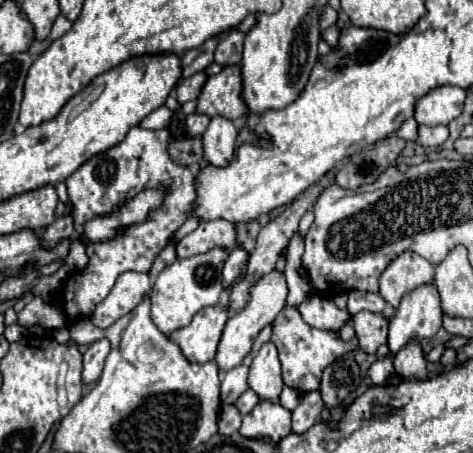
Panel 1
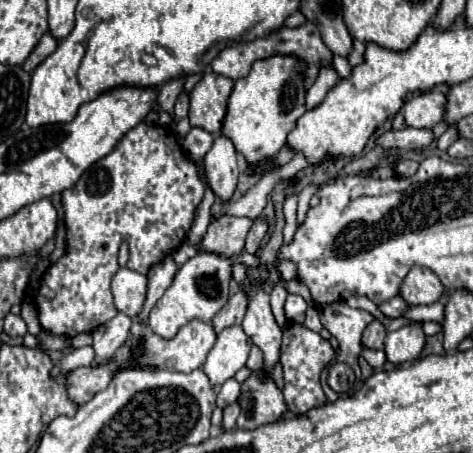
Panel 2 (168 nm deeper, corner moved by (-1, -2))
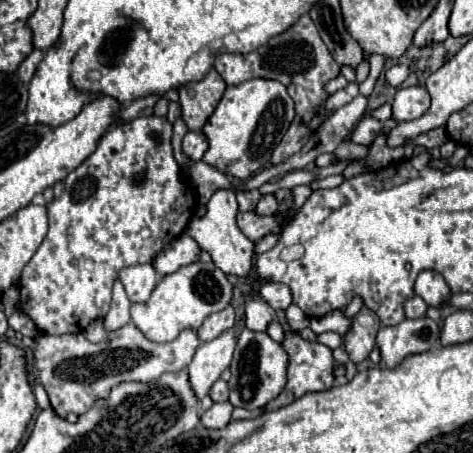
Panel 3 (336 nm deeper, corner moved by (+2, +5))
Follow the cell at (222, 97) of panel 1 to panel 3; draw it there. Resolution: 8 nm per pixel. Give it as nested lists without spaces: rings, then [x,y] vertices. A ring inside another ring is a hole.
[[[209,70],[203,80],[183,84],[179,88],[179,102],[183,110],[183,120],[189,130],[199,132],[213,110],[217,108],[227,84],[221,80],[217,70]]]

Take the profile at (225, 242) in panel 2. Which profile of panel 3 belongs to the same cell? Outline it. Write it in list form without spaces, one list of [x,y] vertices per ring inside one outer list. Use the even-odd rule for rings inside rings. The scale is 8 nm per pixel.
[[[239,212],[237,214],[237,226],[253,242],[261,240],[263,236],[267,236],[271,232],[279,232],[281,230],[279,220],[275,216],[265,218],[265,216],[257,216],[255,212]]]

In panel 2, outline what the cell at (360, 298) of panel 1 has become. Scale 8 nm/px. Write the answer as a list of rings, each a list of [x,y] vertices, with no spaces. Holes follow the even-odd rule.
[[[394,297],[390,301],[386,301],[384,305],[380,305],[380,311],[388,317],[402,317],[406,311],[408,311],[408,303],[402,299],[402,297]]]

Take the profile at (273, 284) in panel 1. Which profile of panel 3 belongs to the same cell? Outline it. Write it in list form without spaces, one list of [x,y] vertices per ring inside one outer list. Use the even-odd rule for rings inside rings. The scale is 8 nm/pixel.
[[[229,328],[221,336],[213,338],[211,342],[199,344],[193,356],[193,362],[189,364],[189,380],[199,400],[221,378],[223,370],[229,368],[237,346],[237,336],[239,336],[239,330]]]

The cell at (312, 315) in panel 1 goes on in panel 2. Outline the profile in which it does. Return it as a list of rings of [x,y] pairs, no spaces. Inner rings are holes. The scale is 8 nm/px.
[[[288,293],[286,301],[284,301],[284,315],[286,315],[286,319],[290,323],[302,323],[304,321],[306,307],[308,307],[308,303],[300,295]]]

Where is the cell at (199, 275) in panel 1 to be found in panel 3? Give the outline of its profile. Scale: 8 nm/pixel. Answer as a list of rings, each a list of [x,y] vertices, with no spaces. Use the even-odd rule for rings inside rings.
[[[193,262],[169,276],[163,276],[147,302],[131,304],[131,318],[149,340],[171,342],[179,336],[181,330],[199,328],[209,314],[223,310],[231,302],[231,298],[233,286],[213,262]]]

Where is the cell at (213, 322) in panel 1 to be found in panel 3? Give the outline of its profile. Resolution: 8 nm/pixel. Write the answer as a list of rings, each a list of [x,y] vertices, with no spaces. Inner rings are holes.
[[[127,324],[99,344],[91,344],[81,332],[63,336],[41,336],[37,338],[35,360],[37,360],[37,380],[45,386],[51,406],[59,416],[69,412],[83,414],[95,402],[95,398],[105,398],[109,390],[125,380],[151,382],[163,372],[177,372],[191,364],[193,354],[199,346],[197,330],[185,328],[173,342],[159,344],[149,340],[135,324]]]

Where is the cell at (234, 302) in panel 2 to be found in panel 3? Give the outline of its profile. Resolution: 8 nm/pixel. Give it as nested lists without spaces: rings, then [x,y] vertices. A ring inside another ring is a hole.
[[[229,304],[229,306],[223,308],[221,312],[209,314],[209,316],[205,318],[205,322],[201,324],[201,328],[197,330],[197,334],[199,334],[199,338],[201,338],[203,342],[207,342],[207,340],[217,338],[221,332],[225,332],[227,328],[231,328],[233,324],[235,324],[235,310],[233,310],[233,306]]]

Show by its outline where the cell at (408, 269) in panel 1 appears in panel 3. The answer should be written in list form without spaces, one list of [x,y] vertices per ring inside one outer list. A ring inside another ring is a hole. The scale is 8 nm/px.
[[[423,270],[415,280],[415,294],[421,296],[429,306],[437,308],[443,300],[451,296],[451,290],[439,272]]]

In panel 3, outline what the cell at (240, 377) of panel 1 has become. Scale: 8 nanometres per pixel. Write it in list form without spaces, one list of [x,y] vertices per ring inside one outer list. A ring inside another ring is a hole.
[[[217,380],[213,386],[211,386],[211,392],[209,396],[213,398],[213,402],[225,402],[229,398],[229,386],[225,380]]]

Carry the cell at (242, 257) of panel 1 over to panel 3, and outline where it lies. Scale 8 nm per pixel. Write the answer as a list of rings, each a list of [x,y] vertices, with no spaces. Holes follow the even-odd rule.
[[[263,194],[259,204],[257,204],[257,208],[255,208],[255,212],[259,216],[273,216],[277,212],[277,200],[275,200],[275,196],[273,194]]]

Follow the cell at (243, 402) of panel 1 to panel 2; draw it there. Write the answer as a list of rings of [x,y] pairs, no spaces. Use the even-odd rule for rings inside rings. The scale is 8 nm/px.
[[[232,403],[224,409],[224,415],[222,415],[222,429],[224,431],[232,431],[236,427],[236,419],[238,419],[238,413],[240,413],[240,407],[238,403]]]

